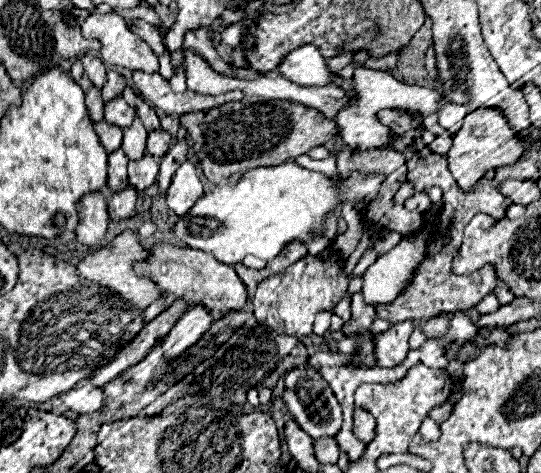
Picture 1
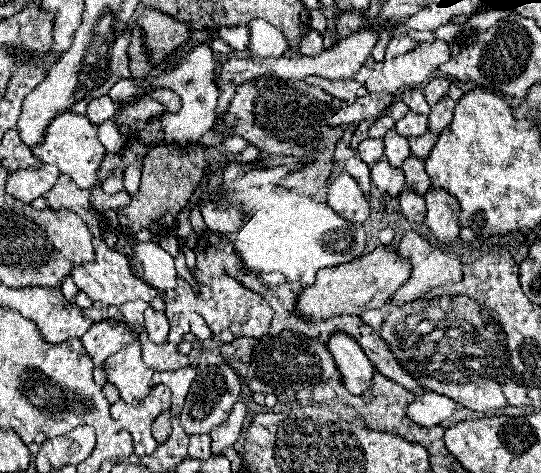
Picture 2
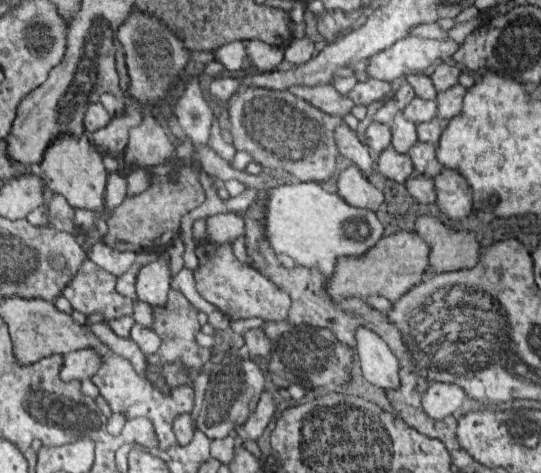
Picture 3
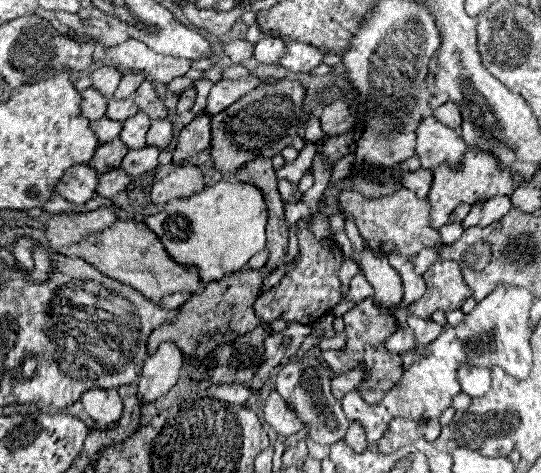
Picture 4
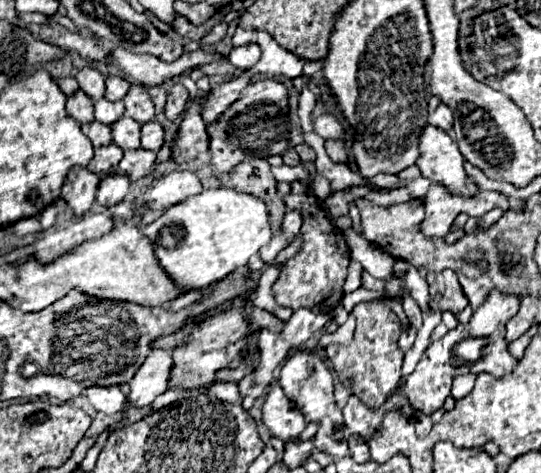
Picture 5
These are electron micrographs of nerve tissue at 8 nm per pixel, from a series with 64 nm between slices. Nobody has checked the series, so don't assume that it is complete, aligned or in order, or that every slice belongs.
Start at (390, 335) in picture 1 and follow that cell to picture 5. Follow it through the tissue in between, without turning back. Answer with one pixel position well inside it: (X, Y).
(406, 340)

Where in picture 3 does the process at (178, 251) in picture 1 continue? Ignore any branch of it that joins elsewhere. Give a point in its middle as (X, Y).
(397, 262)

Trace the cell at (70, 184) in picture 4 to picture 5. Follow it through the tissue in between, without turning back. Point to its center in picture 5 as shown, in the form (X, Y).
(81, 186)

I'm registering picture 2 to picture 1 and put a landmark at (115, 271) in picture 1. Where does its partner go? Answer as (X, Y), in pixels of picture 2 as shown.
(419, 278)

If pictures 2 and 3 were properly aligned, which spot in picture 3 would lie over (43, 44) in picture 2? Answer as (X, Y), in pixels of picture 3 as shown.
(38, 44)

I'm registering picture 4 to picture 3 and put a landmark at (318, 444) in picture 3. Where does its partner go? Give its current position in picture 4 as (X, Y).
(224, 448)

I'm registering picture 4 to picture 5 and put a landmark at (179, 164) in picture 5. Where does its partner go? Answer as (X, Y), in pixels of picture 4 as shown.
(183, 160)

